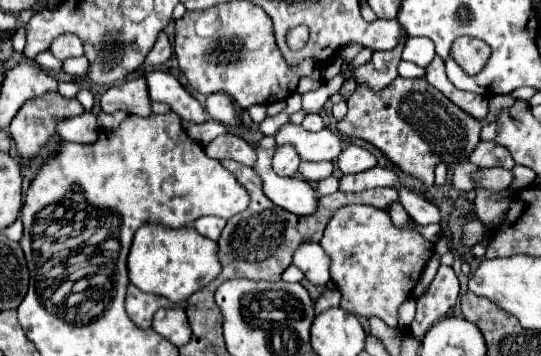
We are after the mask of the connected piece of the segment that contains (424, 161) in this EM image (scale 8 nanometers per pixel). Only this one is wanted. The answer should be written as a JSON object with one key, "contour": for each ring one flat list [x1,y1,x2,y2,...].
{"contour":[[397,77,381,93,369,93,369,89,361,87,355,89,347,101,349,113,341,123,337,123,337,131,345,137,357,137,375,145,403,173,419,179,425,187,431,187,435,167,439,163,449,167,463,163,479,143,481,129,514,103,508,94,494,95,489,101,487,117,475,119,451,103,425,79]]}

